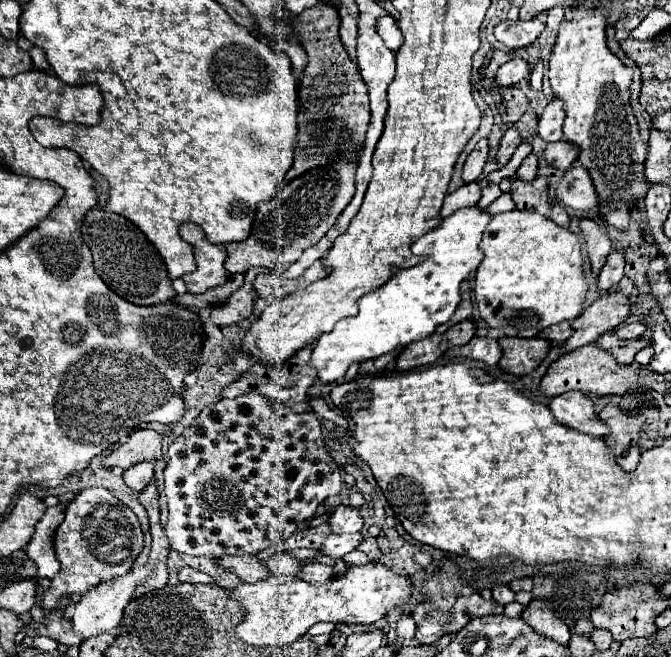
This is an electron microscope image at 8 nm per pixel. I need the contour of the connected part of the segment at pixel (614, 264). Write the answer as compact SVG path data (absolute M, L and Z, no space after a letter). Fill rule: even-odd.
M612 251L612 253L608 255L608 261L604 263L600 275L598 275L598 281L596 281L598 289L610 289L610 287L618 285L620 279L624 277L624 265L626 265L626 263L624 263L622 253Z

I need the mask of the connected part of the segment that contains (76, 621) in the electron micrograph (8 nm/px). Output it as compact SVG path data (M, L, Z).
M140 567L136 571L128 571L126 575L122 577L116 577L112 581L106 581L106 583L100 583L98 587L94 587L92 591L88 591L86 595L80 597L80 601L76 603L76 609L74 609L74 617L72 617L72 631L76 635L80 635L82 639L88 639L88 637L98 637L106 631L112 631L120 625L122 621L122 613L124 613L124 607L128 605L134 589L150 575L150 569L148 567Z

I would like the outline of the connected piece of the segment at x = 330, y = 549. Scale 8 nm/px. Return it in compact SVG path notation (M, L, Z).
M352 533L352 535L328 535L322 541L320 551L328 557L332 557L334 561L342 559L346 553L350 553L352 549L358 547L358 543L362 541L362 533Z

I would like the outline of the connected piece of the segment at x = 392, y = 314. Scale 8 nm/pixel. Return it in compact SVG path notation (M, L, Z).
M478 207L458 209L450 217L444 217L438 227L434 227L424 237L420 237L412 245L412 253L420 255L422 263L408 267L408 269L394 269L392 277L382 287L378 287L376 291L370 291L358 299L358 315L356 317L340 319L330 333L322 333L316 339L308 365L318 369L320 381L322 383L344 381L344 373L348 371L348 367L352 363L362 363L362 361L392 353L398 345L408 345L412 341L420 341L420 339L432 335L432 331L438 325L446 323L452 317L456 305L460 303L460 283L470 273L474 273L482 261L482 253L478 249L478 243L482 241L482 233L484 233L486 225L490 223L490 219L492 219L492 215L488 215L484 209L478 209Z

